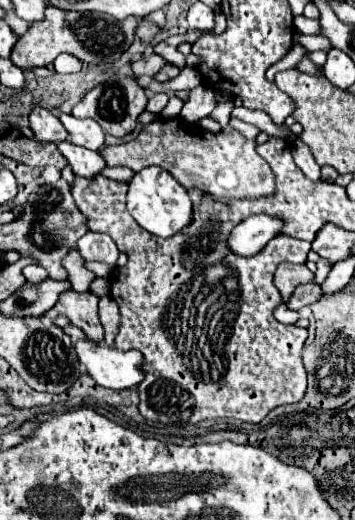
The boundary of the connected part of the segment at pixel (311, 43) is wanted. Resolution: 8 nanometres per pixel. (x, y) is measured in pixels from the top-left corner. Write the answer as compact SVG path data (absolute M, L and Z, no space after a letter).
M301 34L299 36L299 42L309 50L309 52L315 52L315 50L331 50L333 46L331 46L331 42L329 42L329 38L325 38L325 36L321 36L321 34L317 34L317 36L305 36L305 34Z

